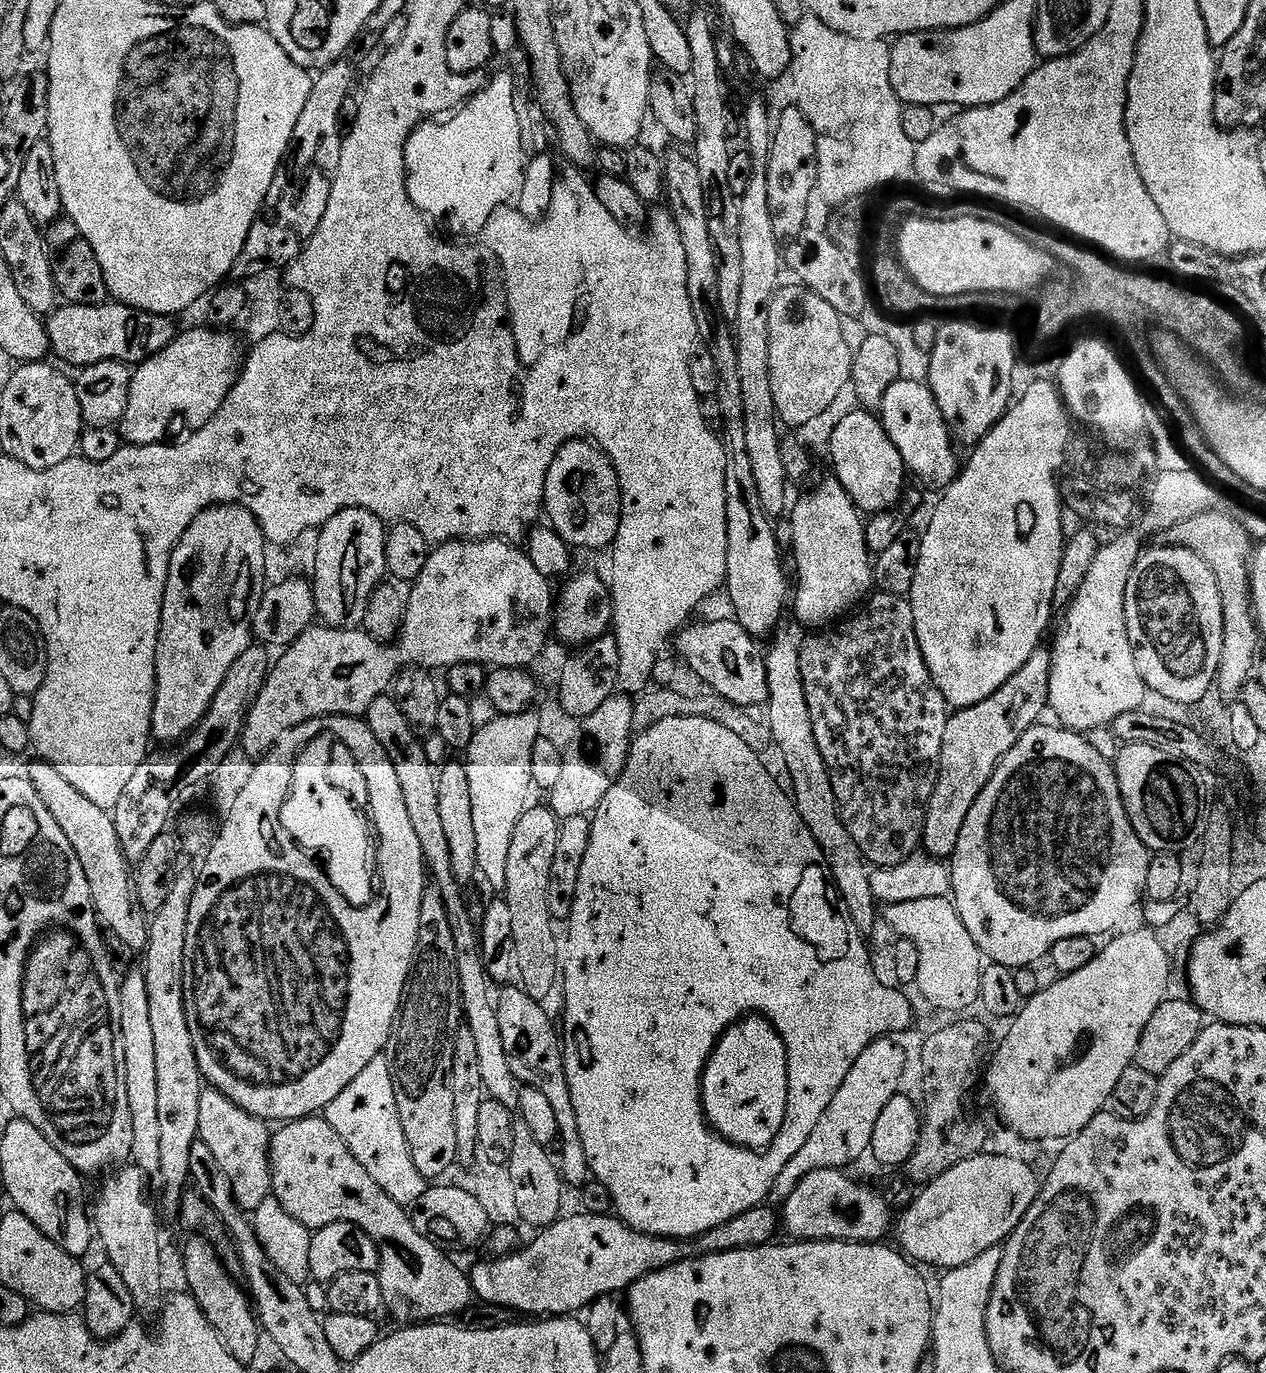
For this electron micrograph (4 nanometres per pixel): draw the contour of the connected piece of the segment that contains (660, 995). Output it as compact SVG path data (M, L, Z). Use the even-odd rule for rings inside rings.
M617 694L587 716L579 725L580 737L576 745L567 749L564 779L549 795L549 807L561 821L588 816L601 803L596 816L591 817L590 850L586 850L586 859L582 861L584 902L578 906L576 1003L568 1020L568 1033L562 1036L564 1073L570 1086L570 1098L574 1098L574 1114L578 1114L578 1134L582 1134L589 1173L595 1179L597 1176L601 1186L612 1195L616 1203L615 1215L642 1234L667 1240L695 1240L697 1236L714 1230L714 1226L722 1226L722 1222L759 1208L768 1200L768 1191L774 1186L778 1174L782 1174L786 1162L806 1146L822 1114L826 1114L826 1106L834 1102L838 1086L846 1082L846 1074L850 1074L850 1066L858 1062L862 1050L875 1040L911 1029L914 1007L899 987L887 988L880 981L872 965L872 956L864 945L865 937L858 926L854 926L854 918L850 918L850 910L836 889L826 858L818 842L814 842L814 834L810 834L802 822L791 795L780 789L779 782L759 760L758 752L746 746L733 731L705 717L667 718L641 731L632 744L634 714L633 697ZM749 1014L759 1014L770 1021L788 1051L788 1113L778 1138L761 1152L723 1140L704 1117L702 1102L704 1066L709 1056L724 1036L724 1031Z

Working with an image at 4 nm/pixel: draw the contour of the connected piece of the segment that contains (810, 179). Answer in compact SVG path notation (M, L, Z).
M794 104L777 115L772 146L767 162L767 194L774 234L782 242L791 242L807 231L812 196L817 191L817 136L801 109Z

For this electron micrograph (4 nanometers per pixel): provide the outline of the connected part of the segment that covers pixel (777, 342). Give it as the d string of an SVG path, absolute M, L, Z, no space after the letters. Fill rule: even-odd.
M803 286L795 287L781 287L774 298L774 302L770 306L770 386L774 390L774 406L776 407L776 414L781 425L788 427L789 424L792 428L804 428L807 424L814 423L843 394L844 388L846 392L852 379L854 348L853 345L848 345L848 340L844 337L845 321L836 313L834 306L830 306L830 302L822 302L822 298L818 298L818 294L814 294L809 288Z

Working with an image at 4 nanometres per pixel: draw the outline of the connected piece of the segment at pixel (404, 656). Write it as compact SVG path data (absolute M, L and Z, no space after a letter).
M502 538L490 540L450 540L446 544L433 547L428 553L428 561L422 570L420 579L411 585L408 592L408 609L404 619L404 629L395 643L381 642L369 636L363 630L341 630L329 628L327 626L313 626L304 635L299 636L290 647L283 649L284 656L275 661L274 667L269 675L267 682L264 683L262 694L258 694L258 702L248 712L248 721L244 724L244 735L242 737L242 748L245 748L250 755L260 758L269 750L276 747L290 730L302 726L311 720L319 720L321 716L354 716L363 717L368 708L374 702L374 698L385 695L395 685L397 676L405 671L409 666L415 666L425 670L447 670L459 664L482 664L488 668L528 668L544 650L548 636L551 637L554 626L554 615L556 601L552 598L551 581L542 576L542 573L534 567L534 563L529 558L527 551L521 547L516 548L511 541Z

